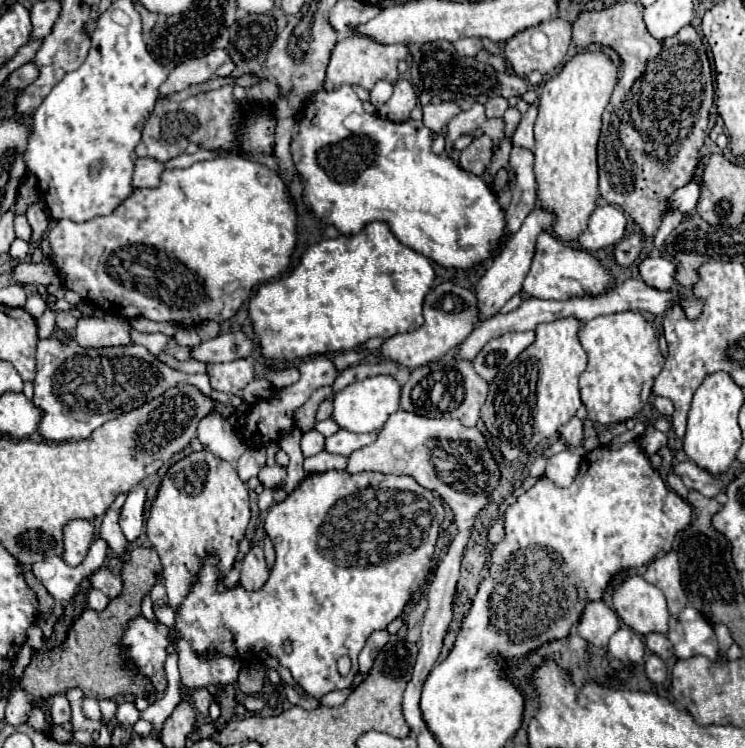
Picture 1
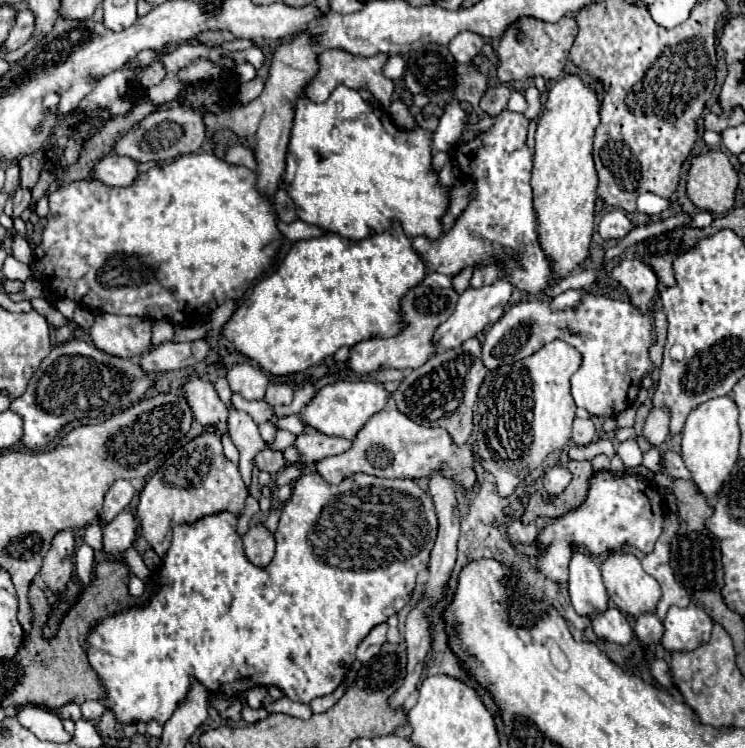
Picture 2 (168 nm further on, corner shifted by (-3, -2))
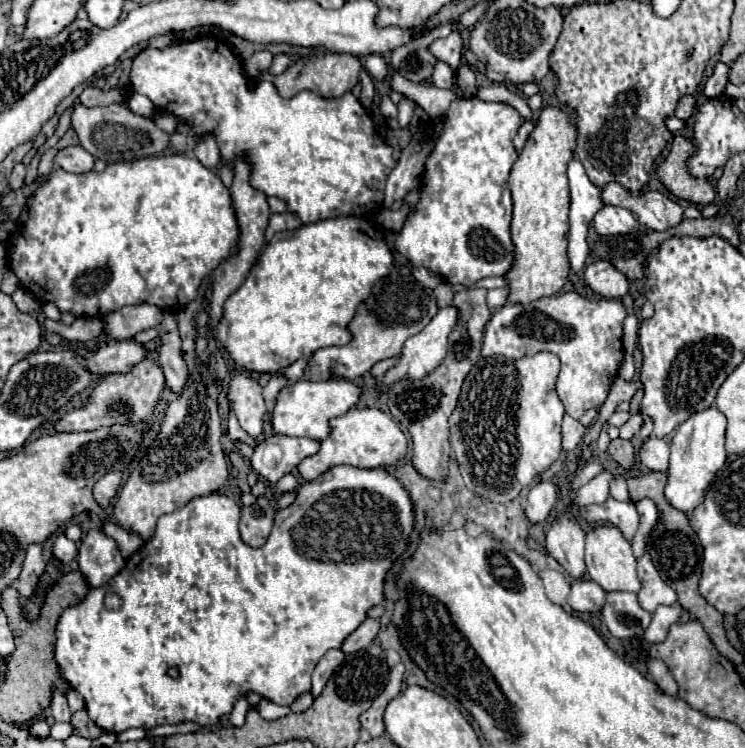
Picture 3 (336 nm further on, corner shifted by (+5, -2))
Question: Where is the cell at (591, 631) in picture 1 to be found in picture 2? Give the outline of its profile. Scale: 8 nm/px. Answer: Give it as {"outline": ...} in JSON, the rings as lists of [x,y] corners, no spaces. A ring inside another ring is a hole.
{"outline":[[[575,552],[569,564],[569,596],[579,616],[591,618],[609,608],[609,594],[601,580],[601,568],[591,556]]]}

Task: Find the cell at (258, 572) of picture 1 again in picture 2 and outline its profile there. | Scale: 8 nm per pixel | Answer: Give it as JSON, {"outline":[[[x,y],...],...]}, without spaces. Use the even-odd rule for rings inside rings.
{"outline":[[[261,524],[249,528],[249,532],[243,538],[243,546],[245,546],[247,560],[251,564],[255,564],[257,568],[269,566],[271,560],[273,560],[273,556],[275,556],[275,538]]]}

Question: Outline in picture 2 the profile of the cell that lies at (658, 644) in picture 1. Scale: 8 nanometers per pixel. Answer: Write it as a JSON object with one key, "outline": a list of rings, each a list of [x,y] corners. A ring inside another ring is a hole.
{"outline":[[[645,614],[635,620],[633,632],[643,644],[651,644],[651,642],[657,644],[663,638],[665,628],[663,628],[663,622],[655,614]]]}

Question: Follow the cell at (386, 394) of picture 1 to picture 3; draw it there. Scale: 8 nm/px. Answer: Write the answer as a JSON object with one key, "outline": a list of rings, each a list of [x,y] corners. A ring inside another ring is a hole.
{"outline":[[[331,378],[325,382],[299,380],[295,384],[287,384],[277,394],[275,406],[271,410],[273,430],[283,436],[305,436],[311,440],[323,440],[329,434],[329,420],[335,416],[343,416],[357,404],[359,396],[361,388],[343,378]]]}

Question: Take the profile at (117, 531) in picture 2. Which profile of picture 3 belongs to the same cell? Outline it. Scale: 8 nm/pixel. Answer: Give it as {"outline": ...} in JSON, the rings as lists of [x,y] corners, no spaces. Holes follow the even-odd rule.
{"outline":[[[89,530],[81,540],[81,550],[77,554],[79,572],[91,588],[107,584],[125,564],[115,540],[107,538],[101,530]]]}

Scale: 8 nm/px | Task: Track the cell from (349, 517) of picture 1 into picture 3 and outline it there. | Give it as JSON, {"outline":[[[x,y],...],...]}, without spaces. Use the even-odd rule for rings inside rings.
{"outline":[[[333,466],[325,474],[321,474],[317,480],[303,484],[297,490],[297,498],[291,506],[283,508],[275,516],[275,526],[267,538],[267,542],[261,548],[251,548],[247,546],[241,536],[239,536],[239,521],[241,509],[237,502],[225,494],[209,494],[209,496],[199,496],[189,500],[185,506],[177,508],[171,514],[165,514],[157,520],[155,534],[149,542],[135,552],[131,558],[127,558],[123,570],[115,574],[107,584],[99,588],[91,588],[87,596],[65,608],[61,614],[57,626],[55,626],[55,662],[59,666],[61,678],[77,690],[85,698],[85,710],[89,718],[107,732],[123,732],[127,728],[153,728],[159,724],[181,724],[181,722],[195,722],[201,728],[211,728],[215,726],[223,716],[231,714],[233,704],[239,698],[245,698],[247,692],[257,692],[263,698],[281,704],[281,706],[291,706],[293,700],[311,690],[311,672],[315,664],[321,660],[321,656],[329,648],[341,648],[345,636],[365,620],[367,610],[375,604],[383,602],[383,582],[385,574],[391,568],[391,562],[405,552],[405,546],[409,542],[409,534],[413,530],[413,506],[407,490],[403,484],[387,474],[383,468],[371,468],[371,470],[361,470],[353,466]],[[109,590],[119,590],[119,596],[123,598],[123,606],[113,612],[103,606],[103,596]],[[169,668],[177,668],[179,676],[171,678],[167,674]]]}

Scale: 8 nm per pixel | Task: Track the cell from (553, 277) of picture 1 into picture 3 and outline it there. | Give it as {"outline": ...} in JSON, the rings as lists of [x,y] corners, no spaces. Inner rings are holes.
{"outline":[[[477,96],[451,102],[443,130],[425,162],[419,202],[395,236],[397,252],[413,266],[423,266],[467,288],[487,276],[505,276],[513,264],[509,238],[513,202],[507,178],[517,160],[513,138],[519,126],[519,112],[505,102],[485,102]]]}

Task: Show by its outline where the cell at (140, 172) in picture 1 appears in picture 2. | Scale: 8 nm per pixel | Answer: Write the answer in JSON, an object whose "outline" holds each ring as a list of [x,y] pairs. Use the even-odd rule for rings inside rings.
{"outline":[[[109,156],[95,164],[97,178],[107,186],[131,186],[139,178],[139,164],[133,158]]]}

